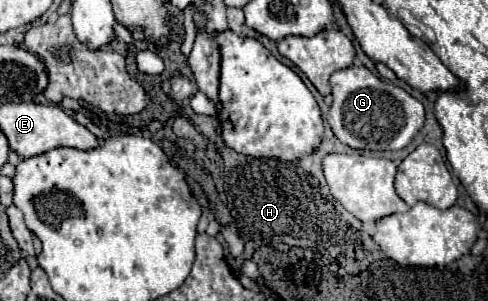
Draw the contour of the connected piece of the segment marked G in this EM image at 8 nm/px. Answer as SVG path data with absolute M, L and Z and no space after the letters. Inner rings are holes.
M351 65L331 75L333 103L329 109L329 125L335 137L359 151L385 151L403 149L423 127L423 105L399 85L379 79L363 65Z

